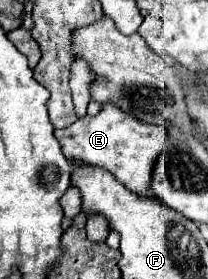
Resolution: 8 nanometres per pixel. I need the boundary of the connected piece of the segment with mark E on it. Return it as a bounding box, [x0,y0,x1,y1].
[56,105,166,197]

